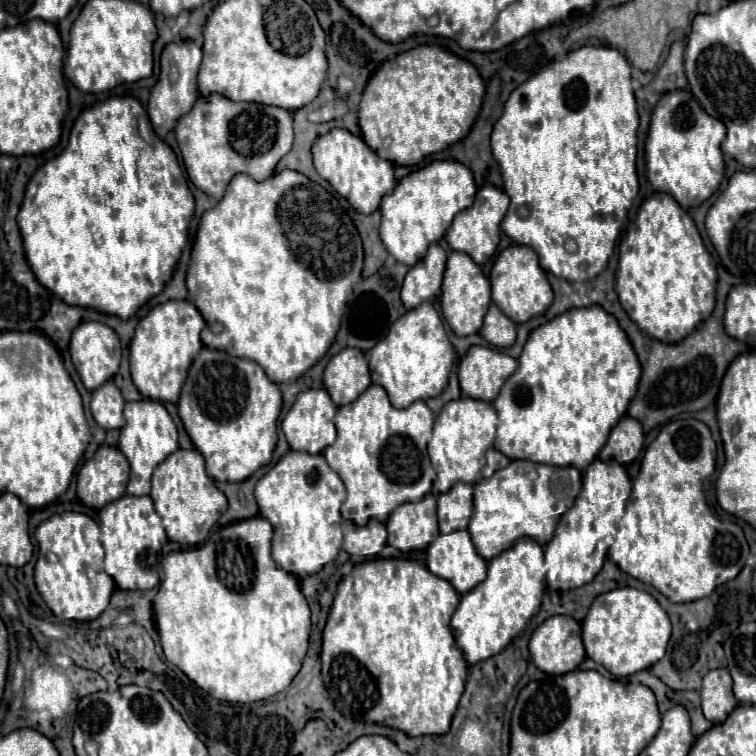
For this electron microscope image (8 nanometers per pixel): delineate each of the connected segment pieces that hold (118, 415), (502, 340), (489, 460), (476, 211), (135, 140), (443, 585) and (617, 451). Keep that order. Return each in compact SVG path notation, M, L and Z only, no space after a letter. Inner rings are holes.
M106 381L96 391L92 391L92 403L90 411L94 421L102 429L122 429L124 427L124 399L120 389L114 385L114 381Z
M492 303L486 317L484 317L484 325L480 335L494 347L510 347L516 341L516 323L512 323L508 317L504 317L504 313L500 313L500 309Z
M488 449L488 453L486 453L486 465L482 469L482 477L490 477L496 469L502 469L504 465L508 465L508 461L510 459L504 453L500 453L496 449Z
M492 185L482 187L476 195L474 205L454 217L454 223L446 233L446 241L448 241L450 249L470 255L476 265L484 265L488 259L492 259L500 245L500 221L504 219L508 205L510 205L510 201L508 201L506 193L498 191Z
M110 96L92 105L74 121L68 147L44 163L28 183L18 213L26 259L36 279L66 305L88 307L120 319L132 317L170 281L188 241L194 197L174 151L160 139L156 147L140 137L138 123L146 109L130 96Z
M380 557L380 559L370 559L370 561L354 565L352 573L345 576L338 585L334 595L334 603L330 607L327 622L324 625L324 633L322 633L322 651L320 651L322 681L324 681L324 687L328 689L330 699L334 701L336 709L348 719L374 721L374 723L404 731L410 737L444 735L444 733L448 733L452 717L454 717L454 713L458 709L458 701L460 701L460 697L464 693L464 681L466 681L466 671L468 671L468 663L464 661L462 653L456 649L454 637L452 637L452 631L450 631L452 613L456 611L456 605L460 603L458 597L460 595L452 589L452 585L448 585L448 581L440 581L440 577L432 577L432 573L428 573L428 569L424 565L420 565L418 561L382 559Z
M624 417L612 429L612 433L610 433L610 437L598 457L606 463L616 461L620 465L628 465L640 455L642 447L644 447L644 433L642 433L640 421Z

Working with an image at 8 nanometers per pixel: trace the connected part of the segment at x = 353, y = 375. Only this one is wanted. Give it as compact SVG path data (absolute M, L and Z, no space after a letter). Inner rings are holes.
M346 347L334 355L324 369L324 389L330 393L336 407L352 403L364 389L370 387L370 371L360 349Z

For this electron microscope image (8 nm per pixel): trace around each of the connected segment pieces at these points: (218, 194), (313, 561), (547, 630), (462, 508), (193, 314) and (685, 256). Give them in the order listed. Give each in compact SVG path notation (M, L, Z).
M212 95L208 99L200 97L190 113L186 113L176 125L176 141L184 159L186 173L190 181L204 191L208 197L220 201L226 193L230 179L238 173L246 173L256 181L264 181L274 173L276 163L292 149L294 133L292 133L292 115L284 109L268 107L268 105L252 105L252 103L234 103L226 97Z
M300 451L286 453L258 483L256 503L260 515L274 527L272 559L284 571L304 579L318 573L326 563L334 561L342 549L340 507L346 489L336 471L332 471L322 455Z
M566 615L548 617L530 639L534 665L546 675L564 675L574 671L584 659L580 623Z
M456 483L448 493L438 495L438 525L440 533L454 533L468 527L468 517L472 515L472 485Z
M166 301L138 323L130 343L130 375L144 397L162 403L178 403L188 367L202 349L200 331L204 325L204 317L190 301Z
M668 193L646 199L636 217L634 245L620 249L616 293L628 317L650 337L678 343L714 309L716 269L690 215Z

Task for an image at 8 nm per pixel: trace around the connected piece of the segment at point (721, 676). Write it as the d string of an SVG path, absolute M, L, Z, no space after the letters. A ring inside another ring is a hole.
M712 669L702 681L702 711L712 723L724 723L724 719L738 705L732 693L732 677L728 669Z

